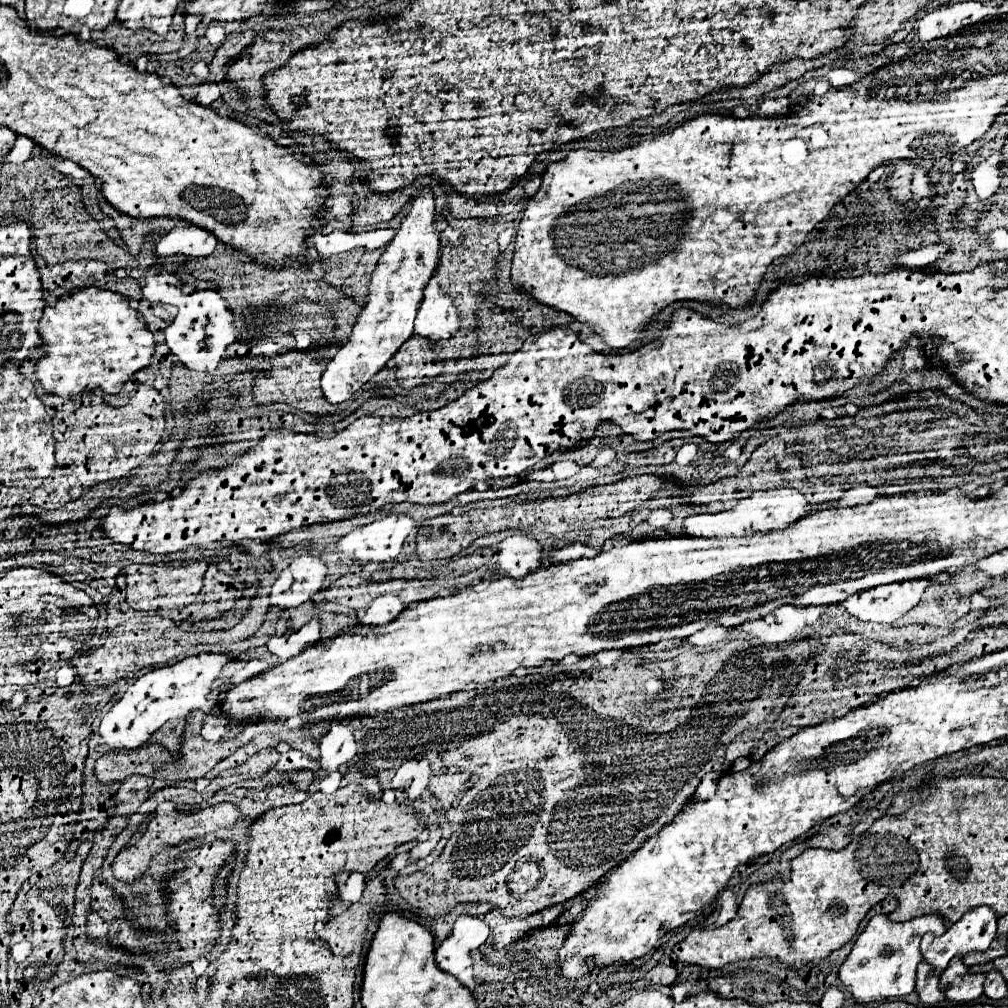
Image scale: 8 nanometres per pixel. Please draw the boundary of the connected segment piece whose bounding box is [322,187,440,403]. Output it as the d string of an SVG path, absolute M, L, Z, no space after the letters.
M422 189L422 193L412 201L410 213L404 217L396 237L384 249L378 267L372 275L368 303L358 315L350 341L340 347L336 357L328 363L322 375L322 393L328 403L344 403L356 391L366 385L372 375L382 371L388 359L412 337L414 317L422 301L424 285L430 281L438 257L440 257L440 237L434 229L436 223L436 203L432 189Z

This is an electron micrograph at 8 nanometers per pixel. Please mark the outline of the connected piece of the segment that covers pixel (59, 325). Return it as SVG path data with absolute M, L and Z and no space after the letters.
M98 287L78 289L68 299L58 299L56 307L46 307L38 333L46 343L46 357L36 363L36 377L48 393L58 397L74 397L94 389L118 395L136 371L150 365L156 345L154 335L140 323L130 301L120 293Z

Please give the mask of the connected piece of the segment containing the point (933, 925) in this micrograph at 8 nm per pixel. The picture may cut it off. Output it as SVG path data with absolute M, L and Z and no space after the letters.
M888 915L872 917L868 927L858 935L848 959L840 967L840 979L844 987L860 1003L912 993L916 985L916 967L922 961L920 939L924 933L946 933L944 919L940 915L922 915L904 923L896 923L890 921Z

